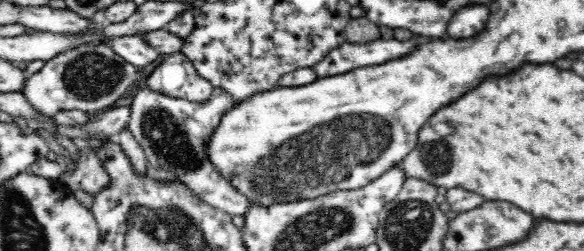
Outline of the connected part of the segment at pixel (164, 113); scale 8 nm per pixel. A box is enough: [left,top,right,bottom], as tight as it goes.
[128,87,250,216]

